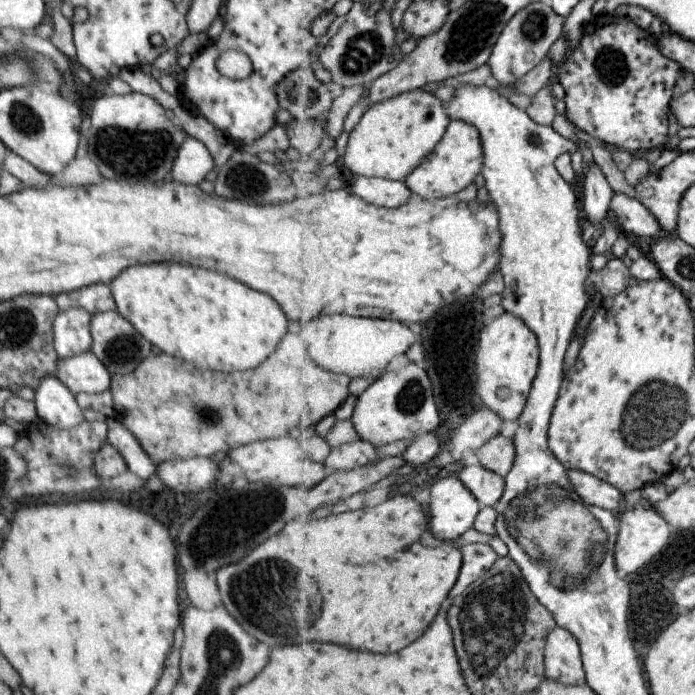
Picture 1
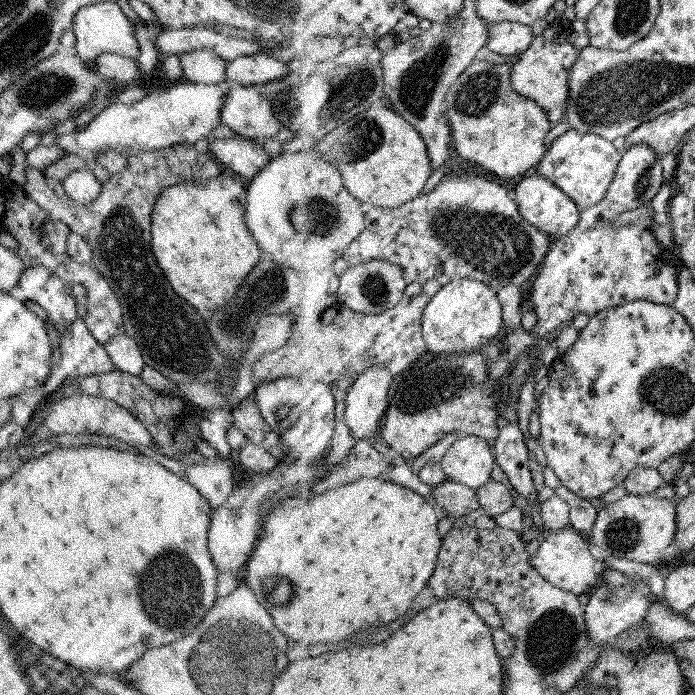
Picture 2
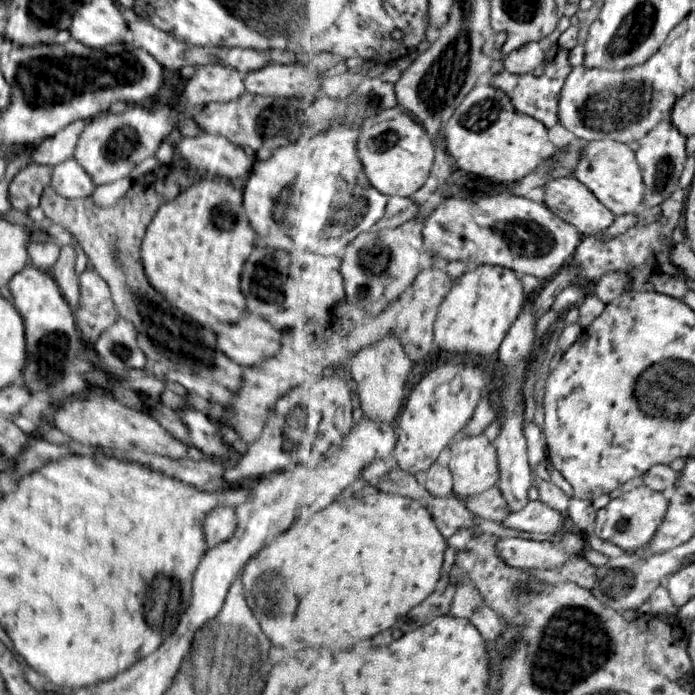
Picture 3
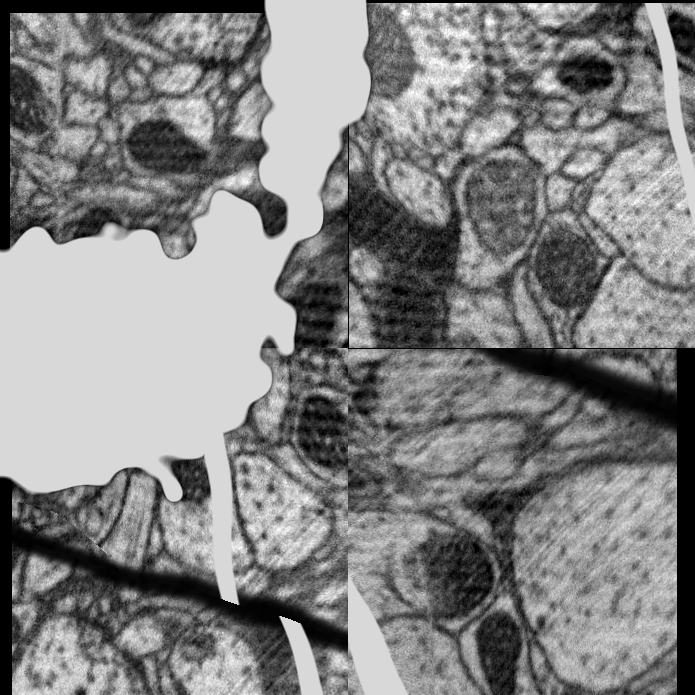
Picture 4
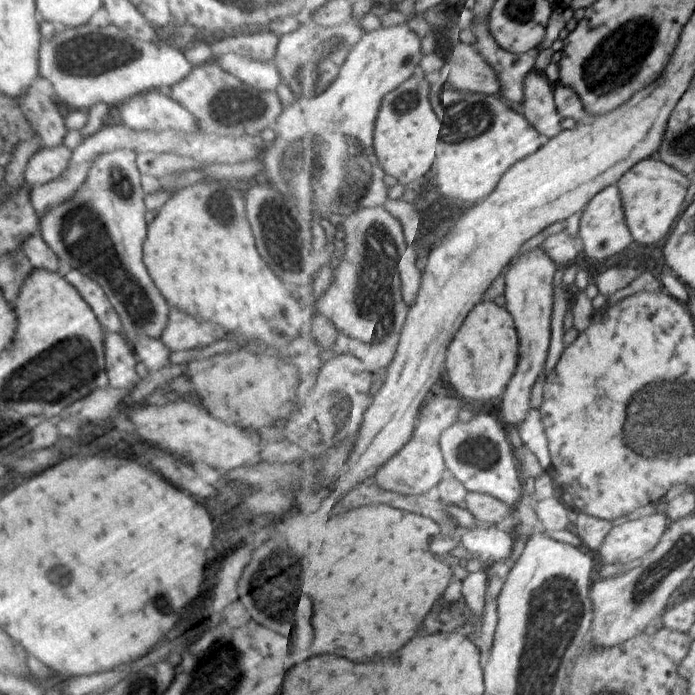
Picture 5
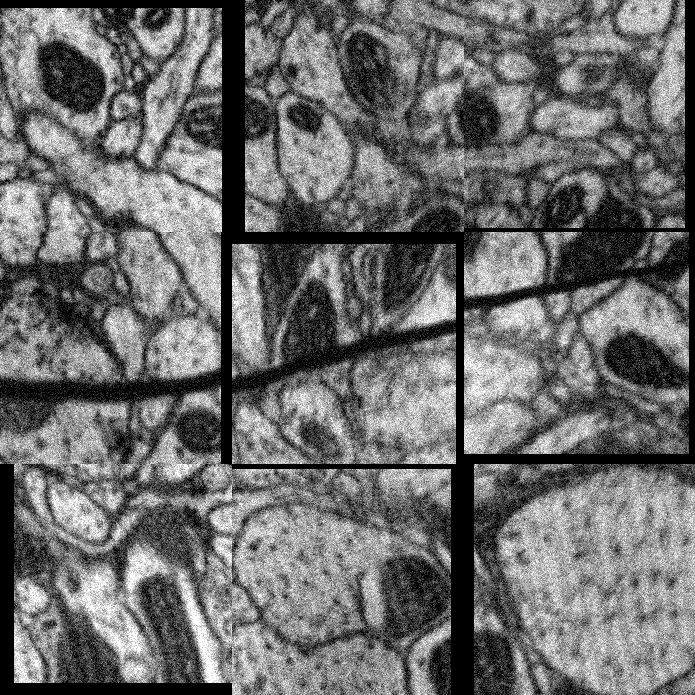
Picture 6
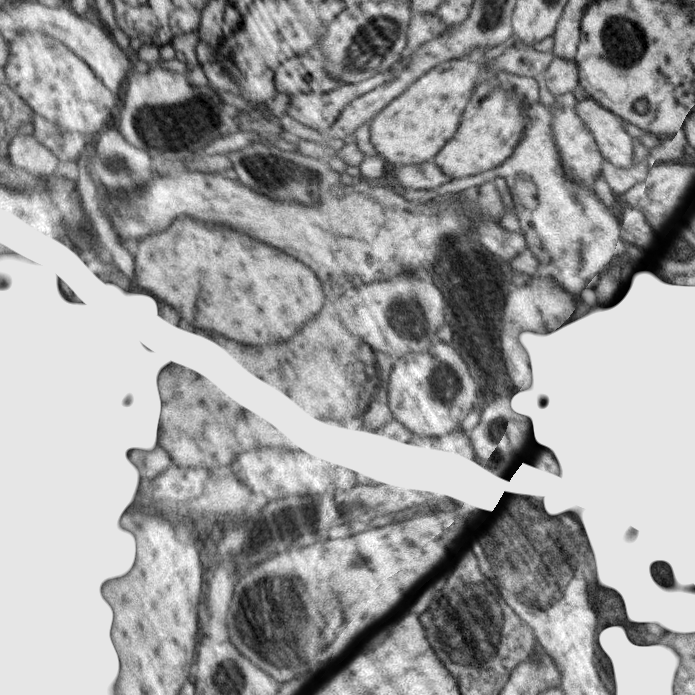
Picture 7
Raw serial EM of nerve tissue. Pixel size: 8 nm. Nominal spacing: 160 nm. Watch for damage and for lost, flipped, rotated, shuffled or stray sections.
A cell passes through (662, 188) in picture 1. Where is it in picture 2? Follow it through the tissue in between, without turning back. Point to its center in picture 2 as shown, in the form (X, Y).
(540, 203)

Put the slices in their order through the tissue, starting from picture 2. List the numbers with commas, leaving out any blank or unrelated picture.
2, 3, 5, 6, 4, 7, 1

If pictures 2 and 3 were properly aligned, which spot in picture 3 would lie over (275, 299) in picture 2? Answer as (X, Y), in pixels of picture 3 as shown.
(269, 300)

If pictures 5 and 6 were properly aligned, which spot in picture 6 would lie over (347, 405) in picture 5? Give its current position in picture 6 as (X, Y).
(331, 435)

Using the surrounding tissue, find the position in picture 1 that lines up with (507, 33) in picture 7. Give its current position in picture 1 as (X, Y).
(485, 57)

